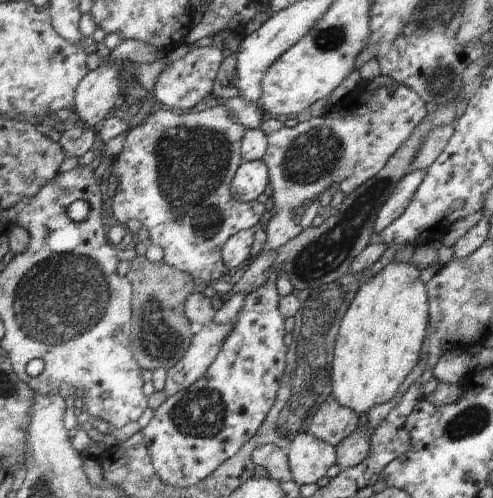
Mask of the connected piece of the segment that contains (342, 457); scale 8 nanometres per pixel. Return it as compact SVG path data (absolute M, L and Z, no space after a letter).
M363 418L359 426L349 436L346 436L339 444L334 446L335 464L340 470L351 468L359 464L367 456L370 436L375 429L371 428L368 421Z

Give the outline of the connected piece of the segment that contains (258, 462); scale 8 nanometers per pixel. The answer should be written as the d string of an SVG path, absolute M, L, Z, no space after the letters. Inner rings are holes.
M265 443L264 445L256 446L251 451L250 459L253 466L265 468L269 478L278 482L291 480L286 453L274 444Z

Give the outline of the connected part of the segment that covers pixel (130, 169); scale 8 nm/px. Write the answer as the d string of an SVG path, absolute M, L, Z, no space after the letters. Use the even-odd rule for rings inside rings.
M216 105L206 110L191 112L189 114L175 114L167 110L155 110L150 112L149 116L145 118L140 125L134 126L128 131L123 143L122 151L116 155L113 159L113 179L116 190L114 197L112 198L112 214L114 218L121 224L121 226L127 224L129 220L133 218L140 221L143 227L148 231L148 242L150 244L159 245L164 255L162 256L163 262L169 266L177 267L177 270L185 271L197 280L198 286L205 287L210 286L209 280L215 276L215 274L223 274L225 272L225 264L223 256L219 256L219 252L224 246L224 242L229 237L233 236L237 231L240 231L243 226L247 228L253 228L253 224L258 224L259 218L263 214L265 208L263 204L259 204L257 201L241 202L231 194L231 180L234 177L233 172L235 168L242 163L243 158L239 158L239 138L243 138L246 130L243 130L243 126L237 124L237 120L231 118L227 114L227 108L224 105Z

